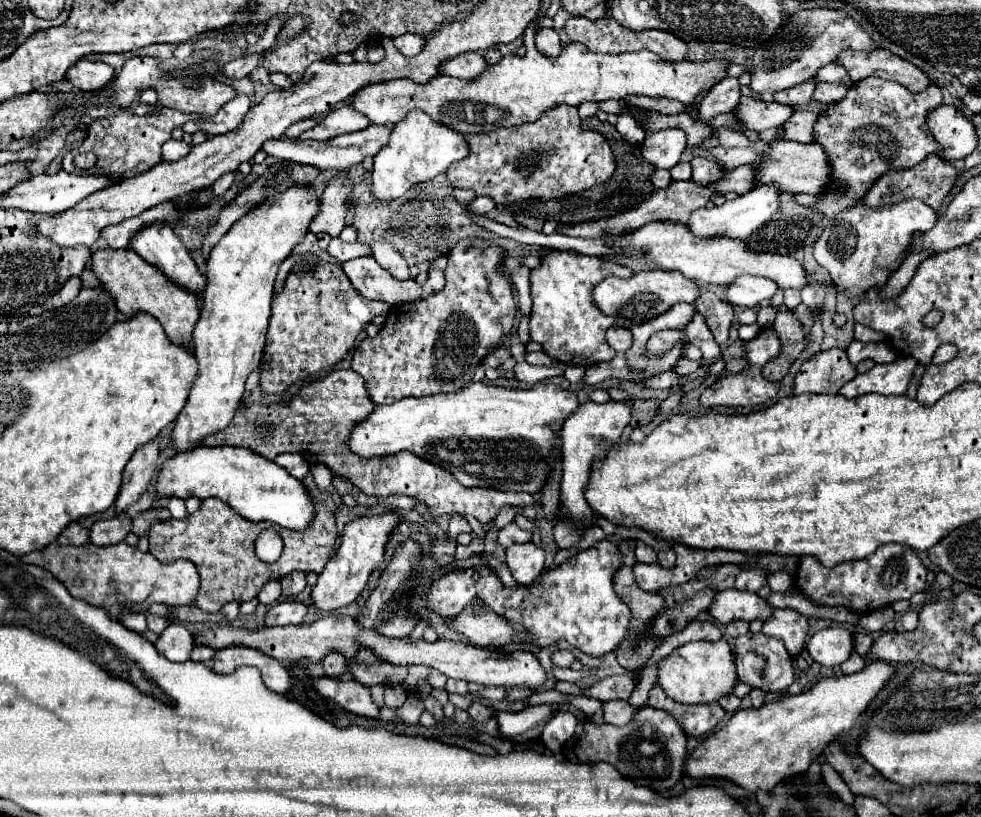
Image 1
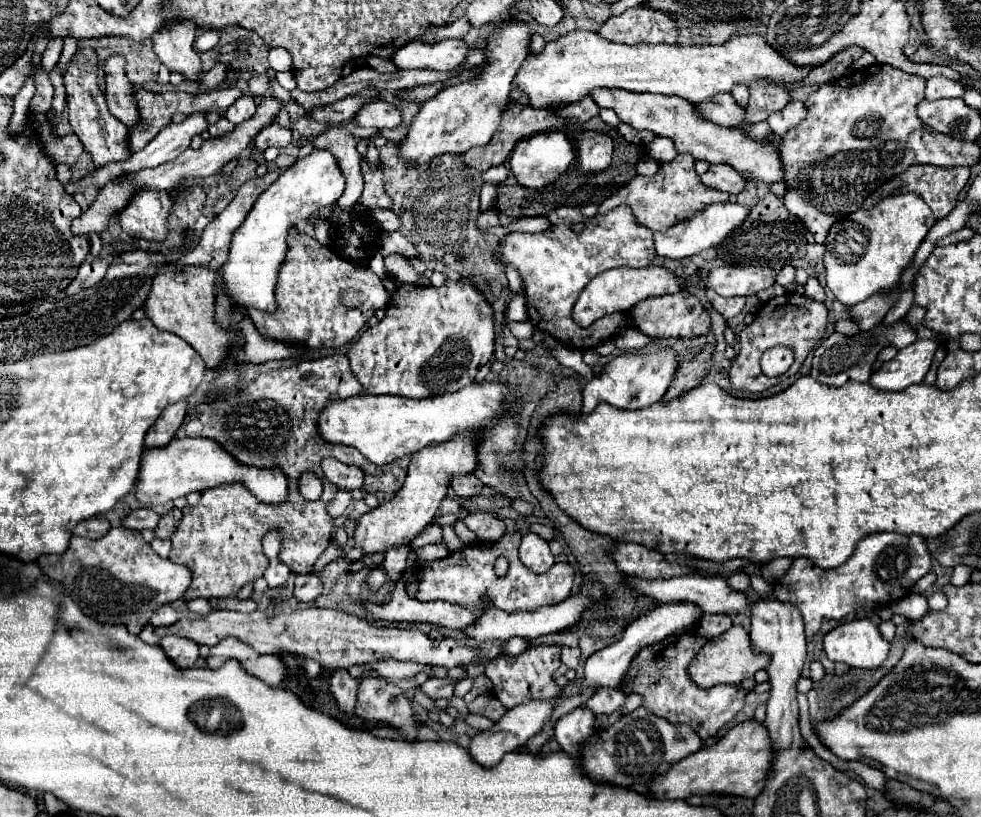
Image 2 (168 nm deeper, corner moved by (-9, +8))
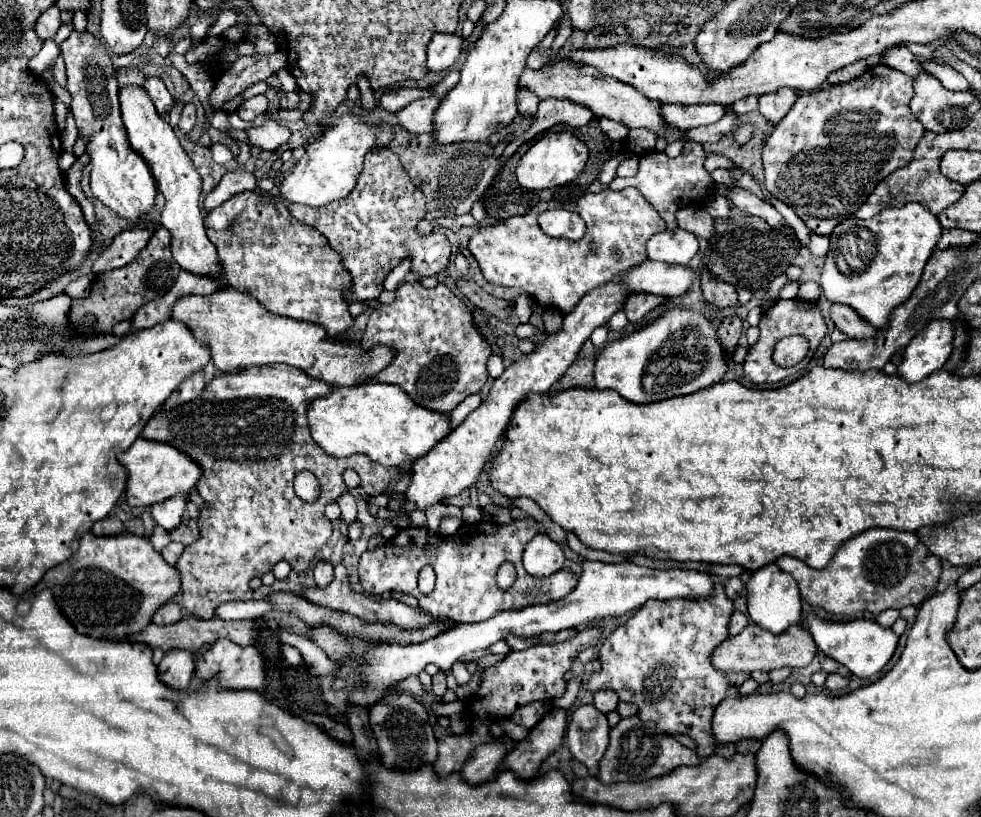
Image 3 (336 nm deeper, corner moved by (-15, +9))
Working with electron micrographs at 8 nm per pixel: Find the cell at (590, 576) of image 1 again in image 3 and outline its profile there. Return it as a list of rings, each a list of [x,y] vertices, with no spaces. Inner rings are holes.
[[[532,518],[512,520],[510,524],[496,522],[474,522],[462,524],[454,536],[440,536],[428,528],[408,526],[398,530],[398,534],[374,550],[366,550],[358,564],[358,576],[364,590],[372,596],[380,596],[384,590],[404,592],[418,600],[418,608],[432,618],[446,618],[454,622],[480,622],[488,620],[496,612],[526,608],[532,604],[546,604],[562,600],[576,588],[576,574],[570,570],[560,570],[548,578],[534,578],[522,566],[522,552],[526,544],[538,534],[538,522]],[[502,562],[512,562],[516,566],[516,580],[508,590],[500,590],[496,584],[496,572]],[[430,564],[436,572],[436,588],[432,594],[422,594],[418,590],[418,572]]]

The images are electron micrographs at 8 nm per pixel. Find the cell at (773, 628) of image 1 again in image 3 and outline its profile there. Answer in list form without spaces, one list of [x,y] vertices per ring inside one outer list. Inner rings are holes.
[[[872,528],[850,538],[822,570],[814,570],[792,556],[782,556],[776,564],[796,578],[802,598],[810,606],[820,606],[834,616],[850,618],[862,612],[876,616],[886,608],[900,610],[910,604],[918,606],[940,576],[940,558],[932,556],[912,532],[892,528]]]

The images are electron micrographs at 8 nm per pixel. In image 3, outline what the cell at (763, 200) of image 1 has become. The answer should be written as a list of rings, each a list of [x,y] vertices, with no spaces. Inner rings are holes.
[[[676,228],[654,234],[648,244],[646,252],[650,260],[664,262],[664,264],[688,264],[692,256],[698,252],[698,240],[692,232]]]

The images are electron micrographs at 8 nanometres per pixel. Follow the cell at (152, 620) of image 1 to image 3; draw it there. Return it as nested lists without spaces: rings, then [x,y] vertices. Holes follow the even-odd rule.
[[[166,602],[166,604],[162,604],[162,606],[156,610],[156,614],[152,616],[152,622],[154,622],[154,624],[174,624],[174,622],[180,620],[180,618],[182,618],[180,606],[174,604],[174,602]]]

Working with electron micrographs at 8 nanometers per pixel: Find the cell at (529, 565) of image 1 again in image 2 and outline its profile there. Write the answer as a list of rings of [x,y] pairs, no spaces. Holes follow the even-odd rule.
[[[526,533],[520,543],[520,561],[534,573],[544,573],[554,565],[554,555],[550,553],[548,541],[534,533]]]

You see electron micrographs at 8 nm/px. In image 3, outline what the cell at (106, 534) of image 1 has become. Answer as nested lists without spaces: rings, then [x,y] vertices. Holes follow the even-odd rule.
[[[180,494],[180,496],[172,496],[160,504],[154,504],[152,506],[154,520],[168,532],[176,530],[176,526],[180,526],[180,522],[182,522],[188,500],[190,500],[190,494]]]

